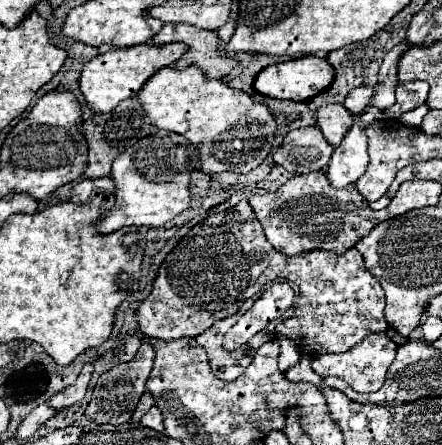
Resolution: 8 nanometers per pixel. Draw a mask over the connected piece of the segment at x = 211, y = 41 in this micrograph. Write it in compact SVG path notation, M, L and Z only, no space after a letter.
M166 23L162 27L162 31L152 39L152 43L156 43L156 45L174 43L174 41L188 45L188 51L176 63L178 69L196 65L196 67L202 67L208 77L222 79L228 73L232 73L232 69L238 67L238 61L234 61L232 57L222 57L218 53L220 39L218 39L216 31L198 29L198 27L186 25L186 23Z

